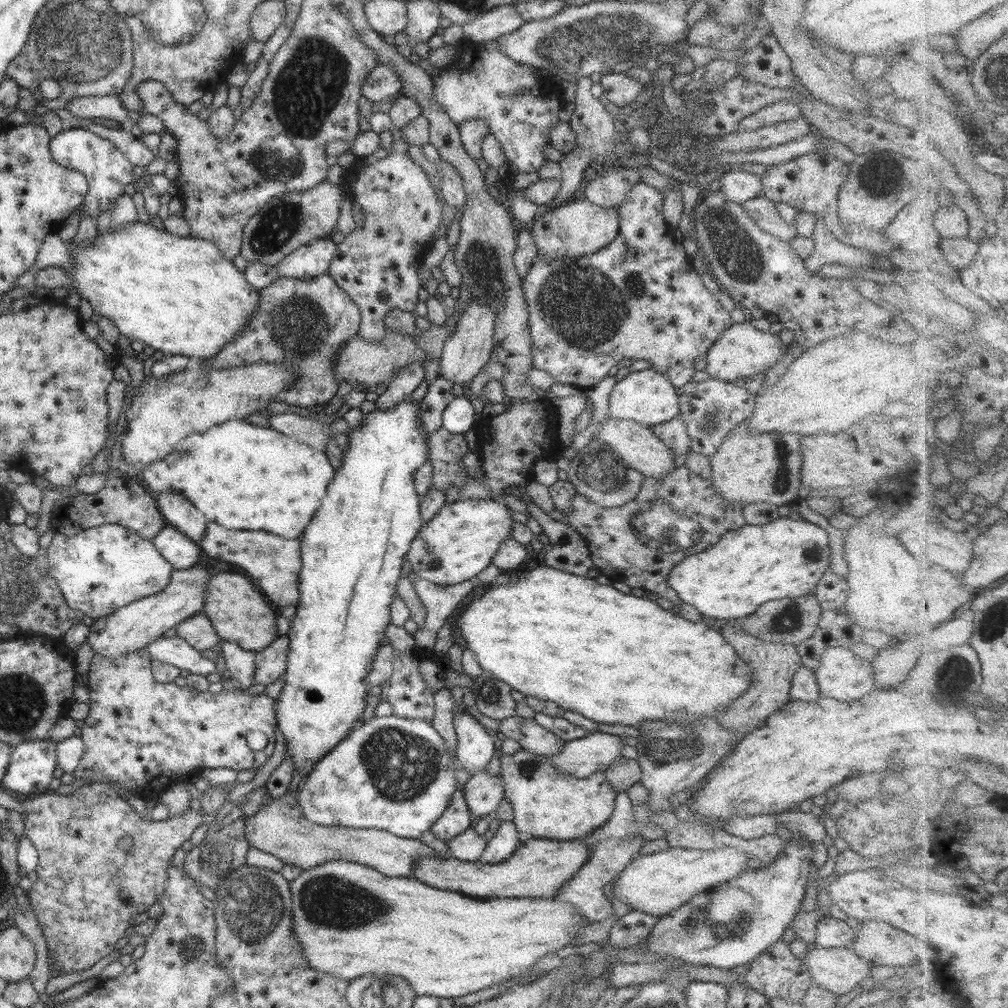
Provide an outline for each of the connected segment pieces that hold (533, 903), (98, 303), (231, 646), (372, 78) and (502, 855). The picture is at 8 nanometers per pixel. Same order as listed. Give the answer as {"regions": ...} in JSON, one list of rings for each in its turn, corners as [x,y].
{"regions":[[[[331,860],[324,864],[316,865],[314,868],[303,869],[300,876],[297,876],[290,883],[290,896],[292,899],[292,932],[293,936],[301,946],[301,954],[308,963],[309,968],[318,972],[327,972],[336,978],[342,980],[354,980],[374,974],[376,978],[383,978],[385,975],[394,974],[404,978],[412,987],[412,991],[417,996],[432,996],[436,998],[460,998],[468,994],[479,992],[483,988],[496,984],[500,980],[506,980],[510,976],[526,972],[530,966],[533,966],[536,960],[542,956],[554,953],[563,946],[575,946],[575,934],[582,925],[587,922],[571,904],[554,899],[540,898],[490,898],[474,899],[460,892],[450,892],[432,888],[412,874],[408,877],[389,877],[368,865],[353,863],[348,860]]],[[[139,221],[125,224],[124,226],[110,229],[107,233],[96,235],[89,243],[83,245],[76,245],[72,247],[69,245],[69,256],[71,256],[71,262],[73,265],[71,269],[67,271],[69,279],[72,280],[73,288],[75,292],[79,294],[82,300],[90,303],[94,314],[98,314],[101,318],[110,319],[112,323],[116,325],[120,334],[124,334],[130,341],[142,340],[144,344],[148,344],[155,350],[162,351],[165,355],[176,356],[181,354],[182,356],[198,356],[198,358],[212,358],[221,348],[223,344],[231,341],[233,336],[242,328],[244,324],[248,324],[248,320],[254,316],[257,305],[257,292],[255,288],[252,288],[246,279],[243,272],[238,271],[233,262],[226,260],[222,253],[218,250],[218,247],[207,240],[200,238],[181,237],[172,233],[169,233],[165,229],[158,229],[152,224],[146,224]]],[[[222,641],[222,655],[226,661],[226,672],[231,672],[233,679],[248,690],[253,684],[253,672],[256,670],[256,654],[240,648],[232,641]]],[[[377,65],[362,87],[362,96],[372,103],[390,101],[398,97],[401,88],[400,79],[390,65]]],[[[502,821],[491,840],[487,841],[486,850],[479,860],[488,864],[506,860],[512,856],[523,839],[524,836],[516,830],[516,825],[512,821]]]]}

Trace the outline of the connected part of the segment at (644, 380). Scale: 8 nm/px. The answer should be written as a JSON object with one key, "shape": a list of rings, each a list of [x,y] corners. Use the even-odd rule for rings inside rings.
{"shape":[[[645,369],[629,373],[618,381],[609,395],[609,417],[628,419],[653,427],[672,420],[679,414],[678,393],[671,380],[654,369]]]}

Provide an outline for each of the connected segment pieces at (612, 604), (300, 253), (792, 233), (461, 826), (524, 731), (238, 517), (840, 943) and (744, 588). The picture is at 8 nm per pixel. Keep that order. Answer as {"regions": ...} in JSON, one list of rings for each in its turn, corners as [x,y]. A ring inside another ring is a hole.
{"regions":[[[[538,566],[534,570],[522,572],[508,572],[510,582],[508,584],[491,584],[484,592],[476,594],[474,600],[468,604],[464,612],[455,618],[453,623],[454,638],[458,643],[470,648],[476,656],[476,662],[483,672],[493,674],[498,680],[508,684],[513,690],[521,692],[525,696],[533,696],[538,700],[554,702],[564,711],[572,711],[600,724],[626,724],[626,726],[638,727],[644,720],[668,720],[670,724],[682,724],[688,720],[696,720],[696,716],[714,716],[716,712],[722,712],[722,706],[726,708],[732,700],[740,696],[751,681],[751,670],[746,663],[728,648],[720,632],[710,630],[706,624],[694,624],[680,616],[674,616],[672,612],[666,612],[658,608],[654,601],[646,598],[637,598],[632,594],[623,594],[612,588],[611,585],[602,586],[594,579],[568,574],[563,570],[556,570],[550,566]]],[[[323,238],[298,247],[276,265],[279,278],[307,279],[326,273],[336,247],[334,240]]],[[[757,197],[741,205],[764,232],[787,243],[797,236],[796,227],[784,221],[776,210],[775,203],[765,197]]],[[[462,787],[456,790],[448,804],[444,814],[430,827],[430,832],[445,843],[472,826],[472,818],[470,818],[470,811],[466,805]]],[[[516,714],[502,719],[498,731],[506,738],[516,740],[524,750],[540,756],[557,753],[564,742],[533,718],[522,718]]],[[[228,420],[222,426],[206,430],[204,434],[186,436],[178,442],[174,452],[162,460],[144,465],[140,473],[149,492],[154,495],[162,491],[177,492],[202,512],[208,522],[218,522],[220,526],[232,530],[266,530],[274,535],[280,534],[286,540],[294,540],[304,533],[308,520],[326,496],[326,488],[334,472],[324,450],[312,450],[310,446],[304,446],[294,438],[286,438],[272,428]]],[[[823,916],[817,923],[815,944],[822,948],[851,948],[855,940],[855,929],[846,921],[833,916]]],[[[780,517],[769,524],[762,526],[746,525],[738,530],[724,534],[721,540],[704,550],[685,557],[669,573],[668,584],[682,598],[686,604],[694,606],[702,616],[710,618],[744,618],[764,602],[782,600],[782,598],[801,598],[815,595],[816,586],[830,570],[830,540],[826,530],[804,520],[792,520]]]]}

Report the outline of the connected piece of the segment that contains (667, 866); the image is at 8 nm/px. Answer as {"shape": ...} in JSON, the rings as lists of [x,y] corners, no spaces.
{"shape":[[[670,846],[662,852],[640,854],[619,874],[613,886],[613,895],[622,904],[628,904],[632,911],[662,916],[680,908],[681,904],[687,903],[696,893],[727,883],[727,880],[732,880],[740,873],[752,871],[744,865],[746,859],[751,858],[745,852],[738,852],[727,846],[720,846],[716,851],[684,850]]]}

